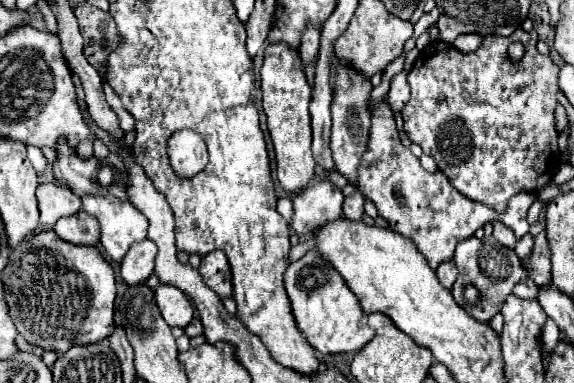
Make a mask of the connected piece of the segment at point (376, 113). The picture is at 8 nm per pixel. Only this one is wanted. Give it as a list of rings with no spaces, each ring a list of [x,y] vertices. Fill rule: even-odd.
[[[382,100],[372,108],[368,148],[358,164],[358,190],[376,204],[378,214],[390,222],[394,232],[400,232],[414,242],[432,270],[436,270],[440,262],[452,260],[456,244],[474,236],[474,232],[486,222],[504,222],[520,240],[524,234],[528,234],[530,226],[526,222],[526,212],[536,200],[536,194],[520,192],[510,200],[508,212],[496,216],[496,212],[492,212],[488,206],[462,196],[440,170],[424,170],[420,160],[402,144],[388,100]]]

